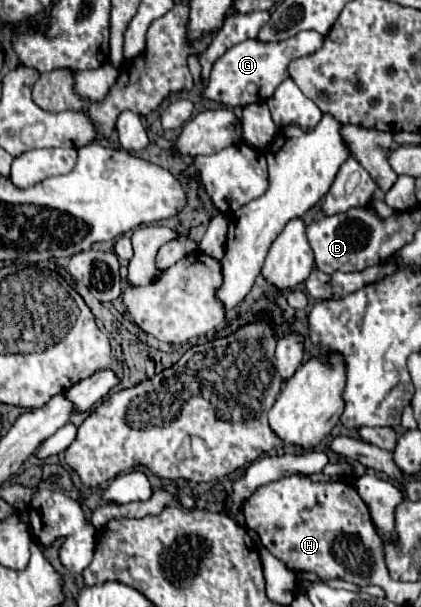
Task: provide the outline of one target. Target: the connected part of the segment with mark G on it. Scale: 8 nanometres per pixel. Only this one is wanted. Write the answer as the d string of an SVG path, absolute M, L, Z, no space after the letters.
M299 31L297 35L279 43L263 43L259 39L243 41L233 49L229 49L221 59L217 59L211 71L211 79L205 87L205 97L219 101L227 107L237 107L237 105L245 107L249 103L249 93L253 93L255 87L253 97L257 101L267 101L273 95L273 91L289 77L287 65L293 59L315 53L317 49L321 49L321 45L323 45L323 35L319 35L317 31Z

